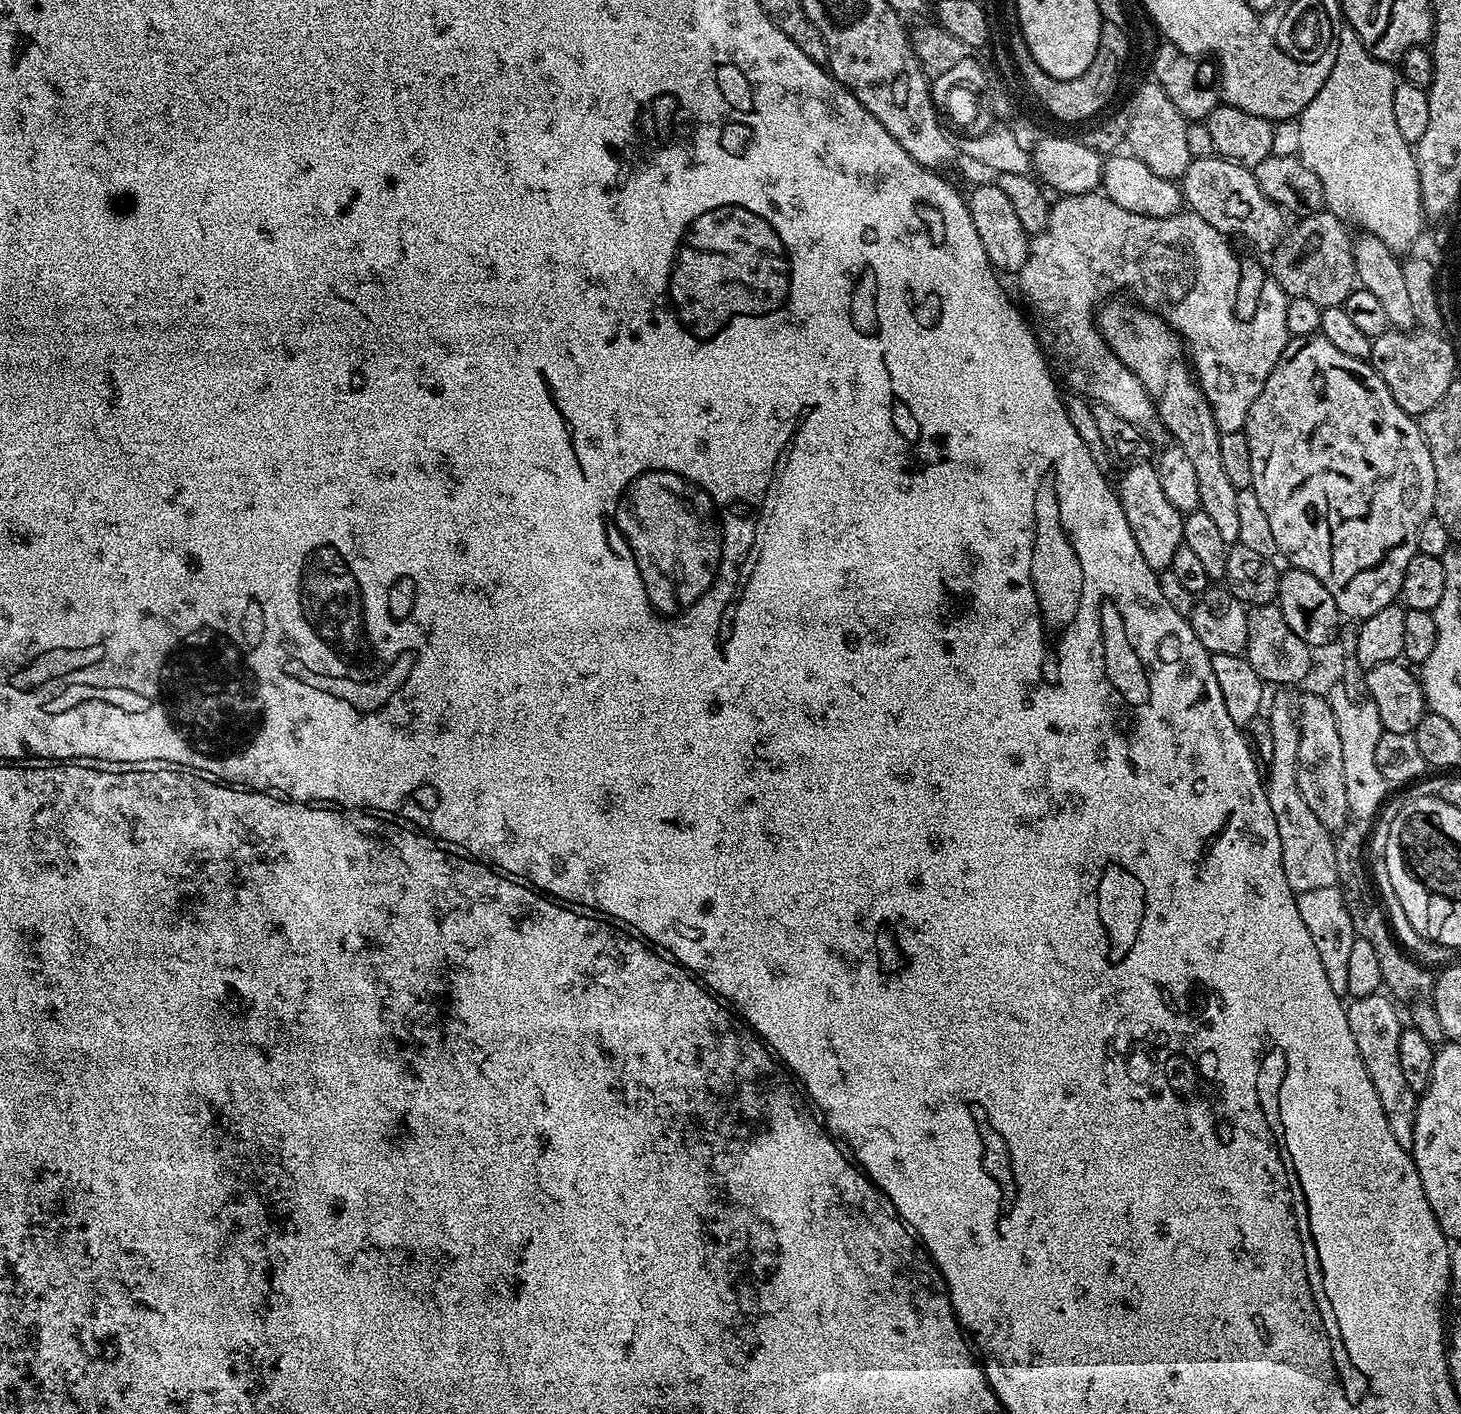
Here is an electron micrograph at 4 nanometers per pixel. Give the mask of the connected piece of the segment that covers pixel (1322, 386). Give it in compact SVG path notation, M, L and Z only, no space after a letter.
M1319 334L1291 337L1274 370L1270 370L1270 378L1266 378L1262 394L1254 398L1254 406L1250 406L1248 421L1244 423L1242 431L1250 446L1251 490L1258 494L1258 502L1262 502L1262 510L1270 522L1270 530L1274 534L1279 555L1284 555L1291 567L1314 574L1314 578L1318 578L1318 582L1322 582L1326 590L1330 590L1330 598L1334 598L1341 617L1348 619L1349 616L1353 622L1359 622L1370 618L1370 614L1378 614L1382 606L1393 603L1400 595L1402 574L1406 574L1406 565L1417 552L1418 530L1422 522L1426 522L1426 518L1433 515L1436 479L1434 462L1430 458L1430 450L1420 432L1419 423L1406 415L1402 406L1398 406L1398 402L1394 402L1394 394L1390 394L1386 382L1382 382L1380 375L1372 369L1371 363L1368 360L1350 358L1350 354L1342 354L1342 350L1337 350Z

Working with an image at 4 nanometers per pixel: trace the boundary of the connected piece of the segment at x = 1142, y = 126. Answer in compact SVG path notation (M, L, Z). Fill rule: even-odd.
M1155 82L1144 84L1132 96L1132 108L1127 109L1128 126L1126 148L1131 155L1137 156L1158 178L1163 180L1179 181L1186 174L1186 170L1193 160L1186 143L1186 126L1189 121L1166 98L1166 90Z

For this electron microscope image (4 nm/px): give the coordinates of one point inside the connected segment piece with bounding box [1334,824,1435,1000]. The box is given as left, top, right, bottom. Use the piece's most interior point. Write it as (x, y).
(1403, 975)

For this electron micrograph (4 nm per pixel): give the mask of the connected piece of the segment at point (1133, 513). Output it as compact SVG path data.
M1137 462L1127 465L1123 471L1120 484L1118 480L1118 495L1126 522L1130 522L1130 534L1134 534L1134 542L1138 542L1142 558L1146 558L1146 566L1153 568L1157 574L1171 569L1174 550L1184 543L1184 516L1166 498L1155 463Z

